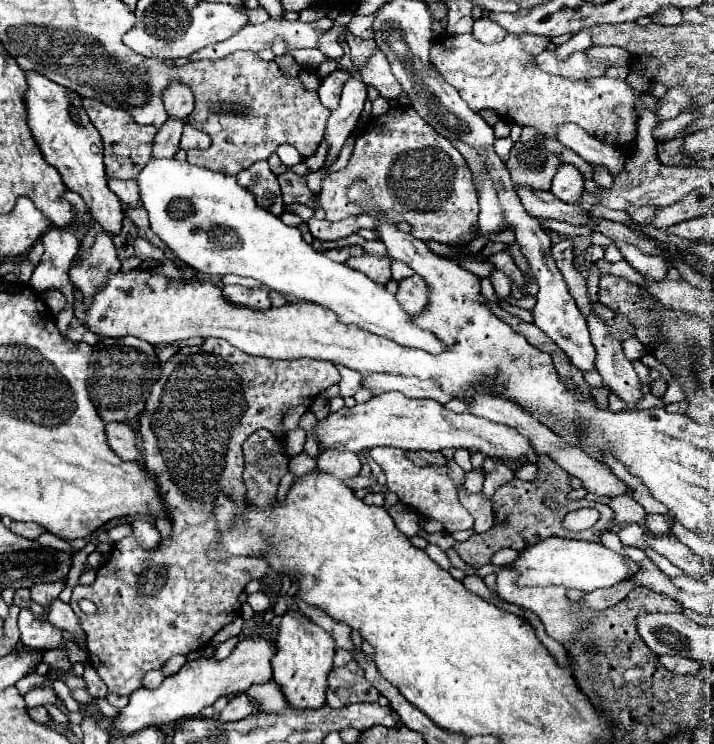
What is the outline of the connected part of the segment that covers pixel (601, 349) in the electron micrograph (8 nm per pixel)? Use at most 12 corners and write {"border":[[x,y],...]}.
{"border":[[594,312],[588,318],[596,370],[604,384],[636,410],[642,398],[622,344]]}

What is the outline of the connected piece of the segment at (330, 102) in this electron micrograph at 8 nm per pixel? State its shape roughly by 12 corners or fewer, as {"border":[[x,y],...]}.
{"border":[[334,70],[318,94],[326,108],[338,108],[342,86],[350,74]]}

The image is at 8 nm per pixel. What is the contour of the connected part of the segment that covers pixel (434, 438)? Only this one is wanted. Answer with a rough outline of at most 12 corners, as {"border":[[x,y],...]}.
{"border":[[384,392],[314,426],[328,450],[478,448],[526,460],[514,428]]}

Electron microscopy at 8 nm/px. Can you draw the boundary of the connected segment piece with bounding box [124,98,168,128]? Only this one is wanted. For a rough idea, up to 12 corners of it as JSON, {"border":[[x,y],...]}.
{"border":[[160,98],[144,108],[124,108],[138,124],[160,128],[168,120]]}

